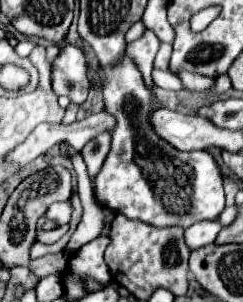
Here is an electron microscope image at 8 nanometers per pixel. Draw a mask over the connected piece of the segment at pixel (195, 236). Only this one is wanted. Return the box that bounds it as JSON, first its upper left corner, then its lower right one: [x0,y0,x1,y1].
[185,221,221,249]

